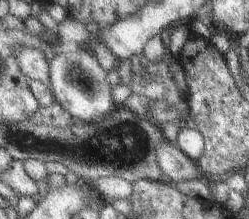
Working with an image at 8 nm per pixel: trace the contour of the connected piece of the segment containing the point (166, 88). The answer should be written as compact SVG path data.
M142 54L130 55L128 59L130 59L132 78L128 79L126 85L130 87L131 94L144 96L144 98L152 100L162 100L169 107L173 107L177 102L180 102L180 90L172 81L168 65L162 63L154 64L147 61Z

